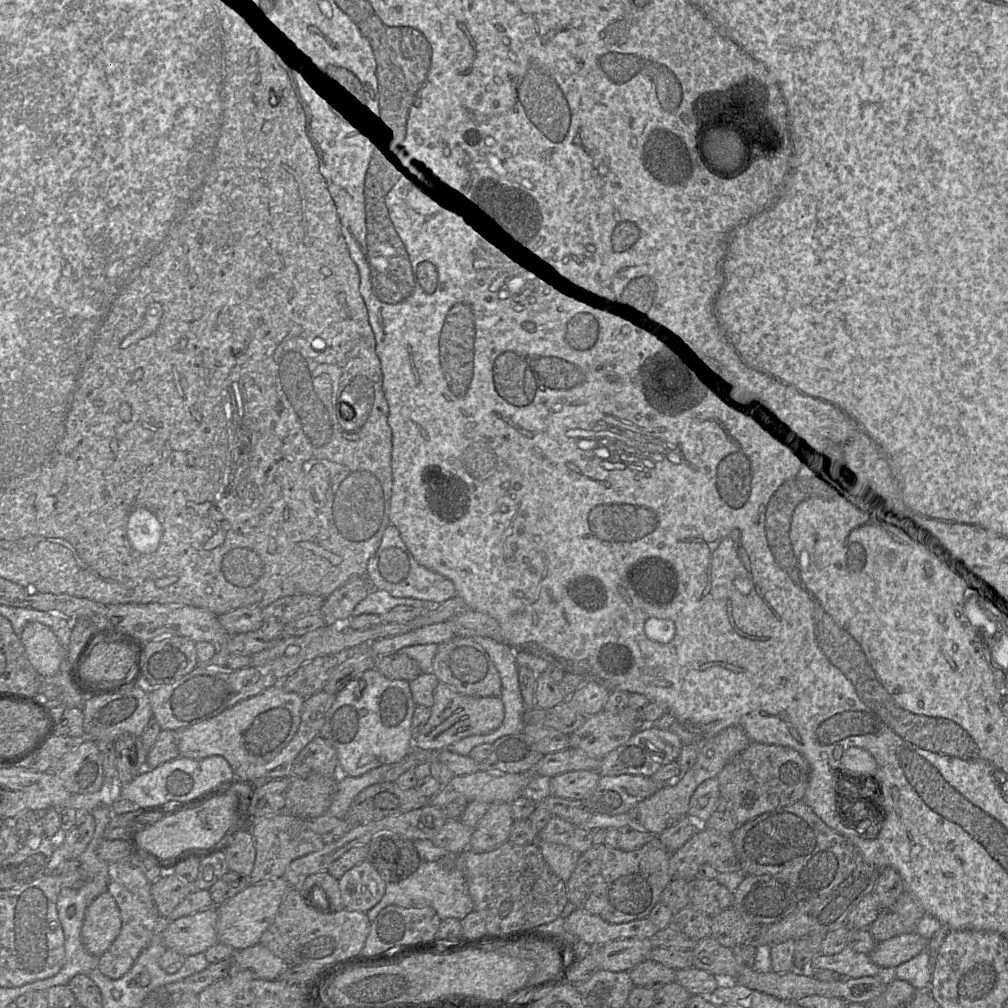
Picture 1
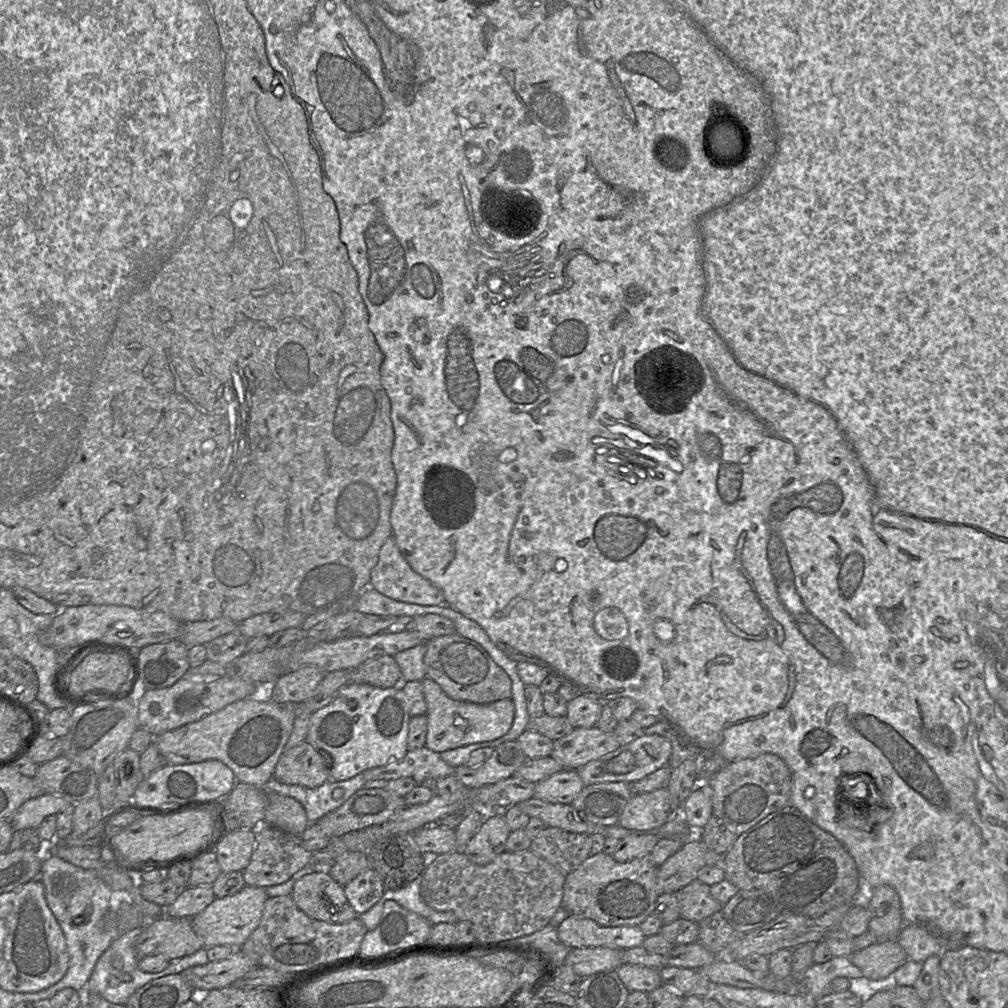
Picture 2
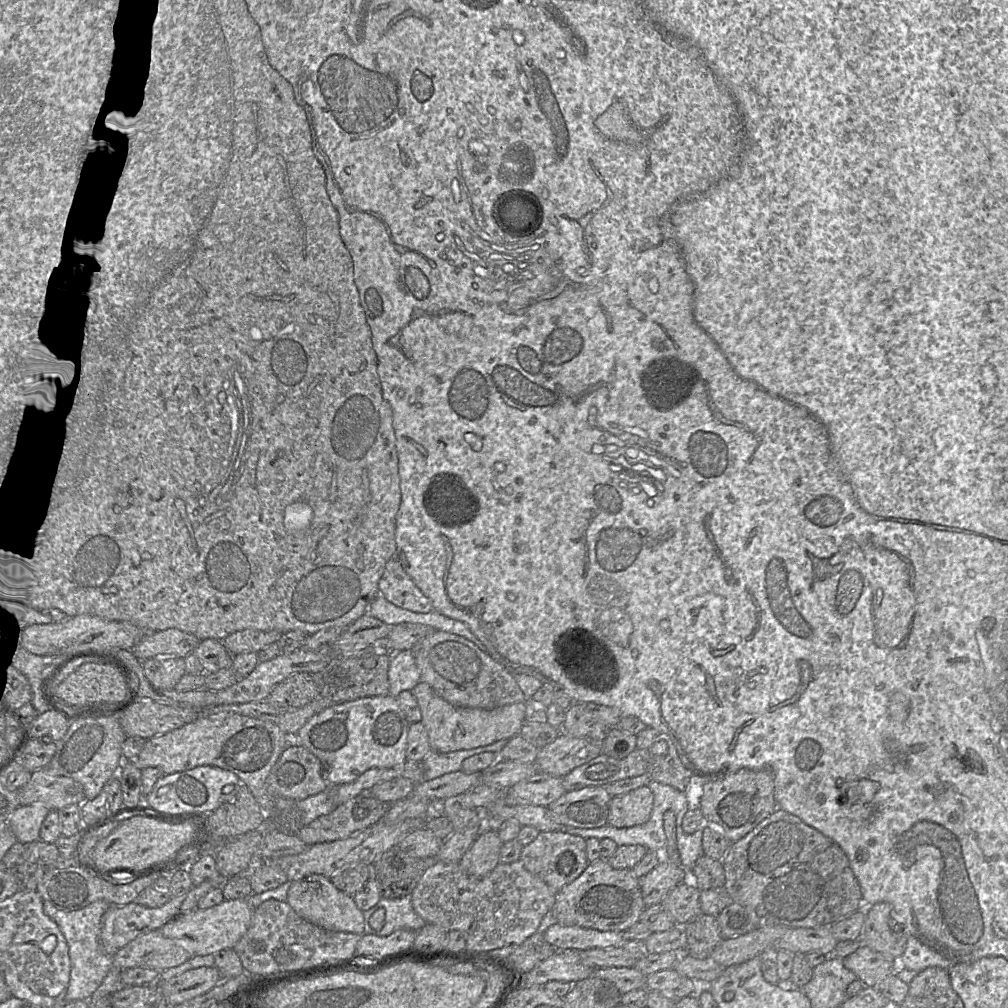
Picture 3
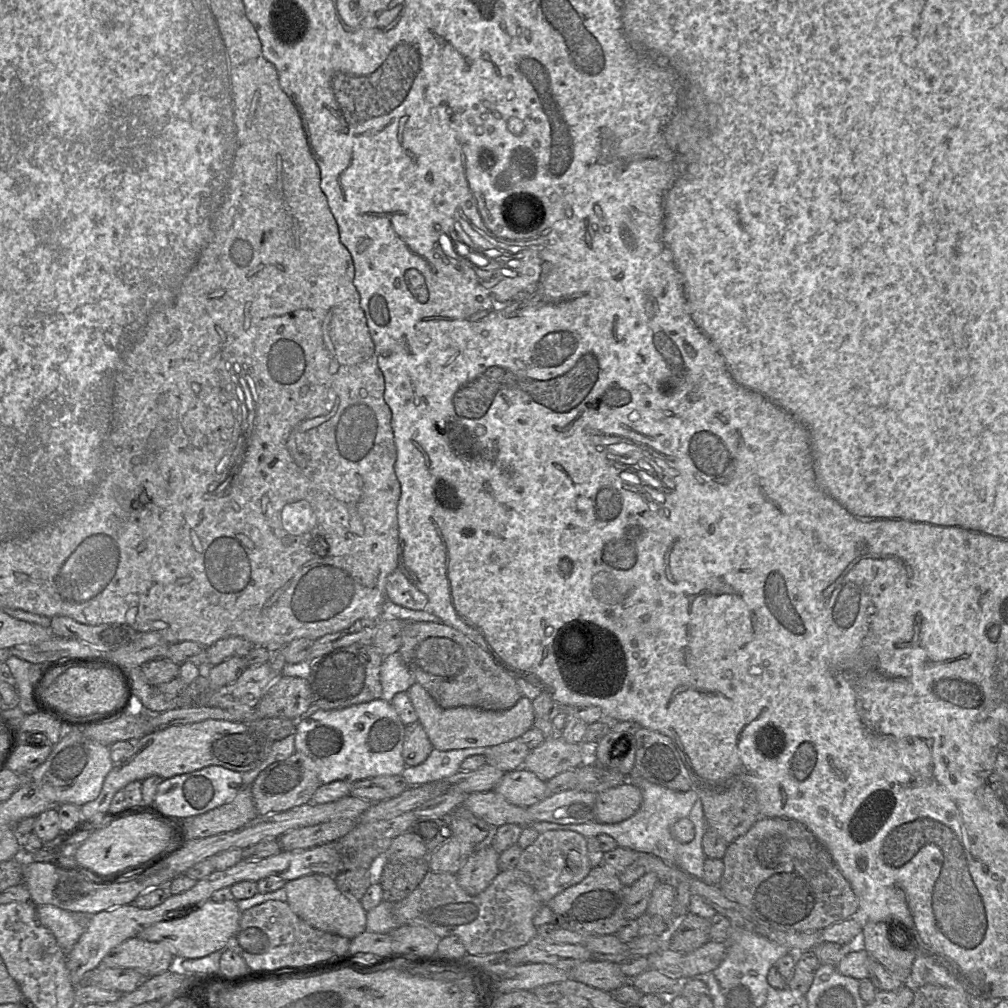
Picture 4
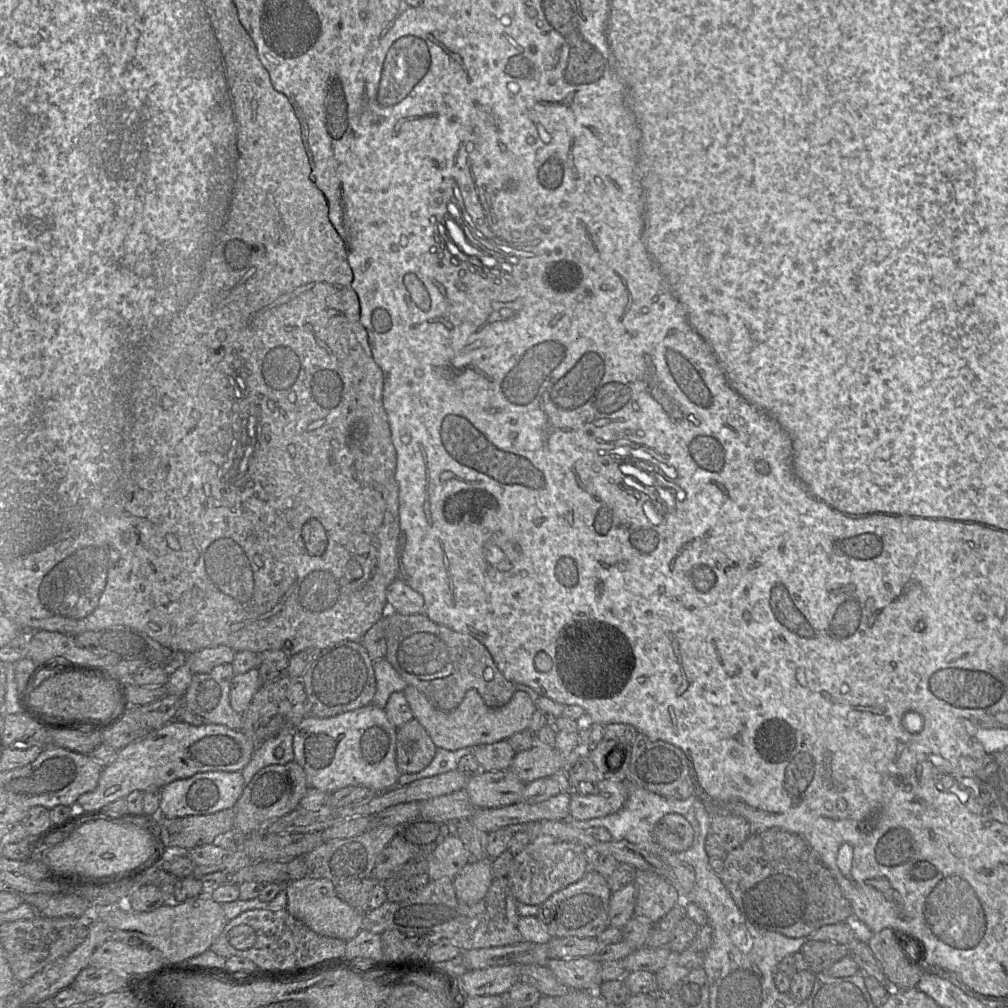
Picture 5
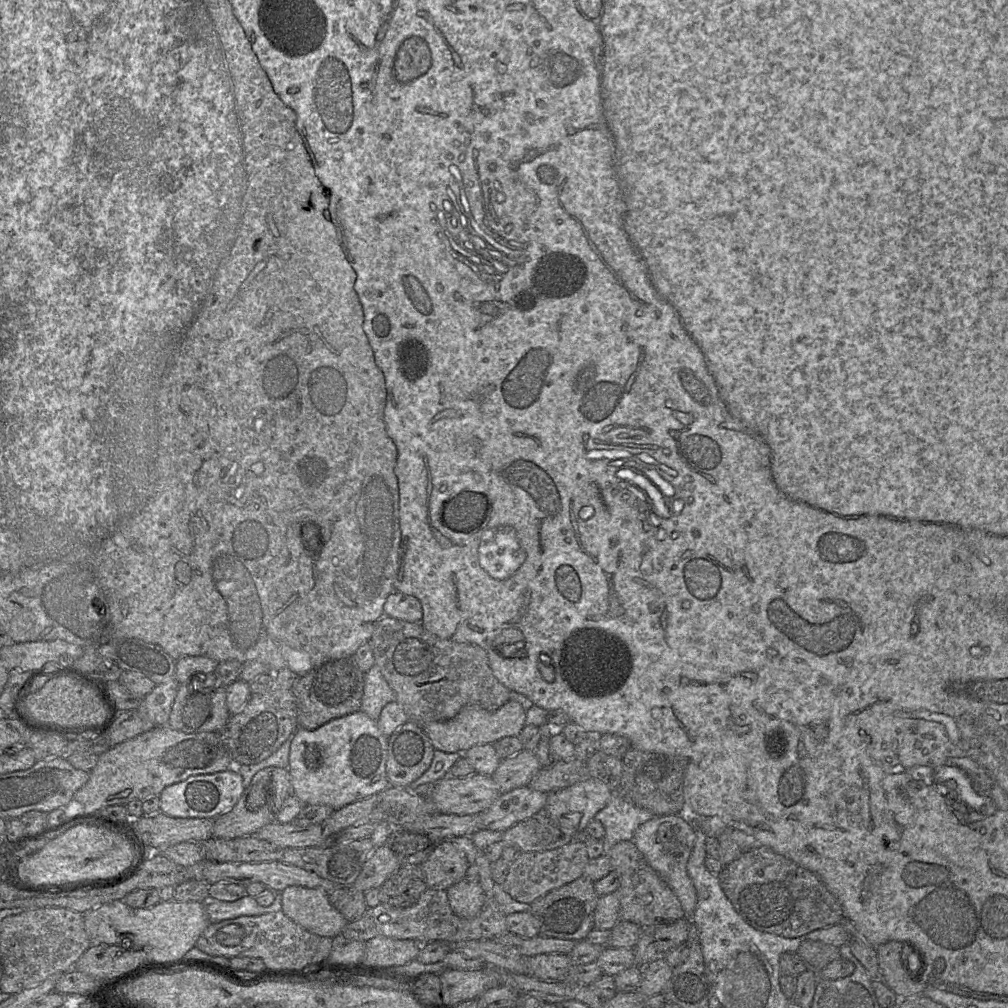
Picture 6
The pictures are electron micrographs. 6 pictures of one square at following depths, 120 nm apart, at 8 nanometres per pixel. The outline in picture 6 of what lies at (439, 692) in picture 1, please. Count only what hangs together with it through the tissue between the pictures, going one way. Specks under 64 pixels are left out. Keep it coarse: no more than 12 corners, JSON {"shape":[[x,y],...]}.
{"shape":[[468,704],[421,726],[435,749],[465,752],[518,736],[527,710]]}

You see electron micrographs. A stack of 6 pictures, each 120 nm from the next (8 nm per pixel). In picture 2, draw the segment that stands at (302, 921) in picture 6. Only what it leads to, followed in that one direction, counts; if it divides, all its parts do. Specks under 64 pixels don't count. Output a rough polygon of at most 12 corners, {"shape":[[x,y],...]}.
{"shape":[[320,867],[296,878],[291,897],[316,920],[358,917],[339,885]]}

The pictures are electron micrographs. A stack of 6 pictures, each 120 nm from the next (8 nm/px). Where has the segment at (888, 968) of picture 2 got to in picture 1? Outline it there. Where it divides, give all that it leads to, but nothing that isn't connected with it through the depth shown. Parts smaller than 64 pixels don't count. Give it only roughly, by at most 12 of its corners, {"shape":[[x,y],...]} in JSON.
{"shape":[[915,931],[877,943],[869,957],[896,968],[927,949]]}

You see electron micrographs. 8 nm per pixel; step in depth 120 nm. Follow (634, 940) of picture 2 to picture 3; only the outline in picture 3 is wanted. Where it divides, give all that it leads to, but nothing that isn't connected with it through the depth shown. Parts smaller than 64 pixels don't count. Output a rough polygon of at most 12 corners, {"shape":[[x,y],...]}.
{"shape":[[554,924],[544,933],[557,950],[622,947],[624,932]]}

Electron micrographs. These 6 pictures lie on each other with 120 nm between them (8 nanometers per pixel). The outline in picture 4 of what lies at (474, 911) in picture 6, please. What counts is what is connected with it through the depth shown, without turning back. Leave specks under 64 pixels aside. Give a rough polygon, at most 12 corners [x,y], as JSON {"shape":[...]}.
{"shape":[[492,845],[474,851],[456,874],[472,896],[500,872]]}

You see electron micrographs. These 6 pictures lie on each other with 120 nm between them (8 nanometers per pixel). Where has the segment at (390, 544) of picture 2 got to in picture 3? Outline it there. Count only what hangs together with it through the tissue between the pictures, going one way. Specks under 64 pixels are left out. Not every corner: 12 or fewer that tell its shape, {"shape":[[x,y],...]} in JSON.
{"shape":[[396,558],[387,562],[378,594],[419,613],[434,609]]}

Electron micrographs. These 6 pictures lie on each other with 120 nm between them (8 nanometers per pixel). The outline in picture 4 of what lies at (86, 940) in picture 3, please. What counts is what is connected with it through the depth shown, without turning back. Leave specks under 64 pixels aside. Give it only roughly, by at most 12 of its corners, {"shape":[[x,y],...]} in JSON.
{"shape":[[36,905],[37,919],[68,953],[93,914]]}

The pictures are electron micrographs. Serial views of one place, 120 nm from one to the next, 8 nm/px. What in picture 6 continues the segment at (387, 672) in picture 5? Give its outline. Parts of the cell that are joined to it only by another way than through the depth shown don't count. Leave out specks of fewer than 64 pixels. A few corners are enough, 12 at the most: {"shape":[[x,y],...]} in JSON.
{"shape":[[374,664],[364,675],[360,711],[377,722],[396,701]]}

